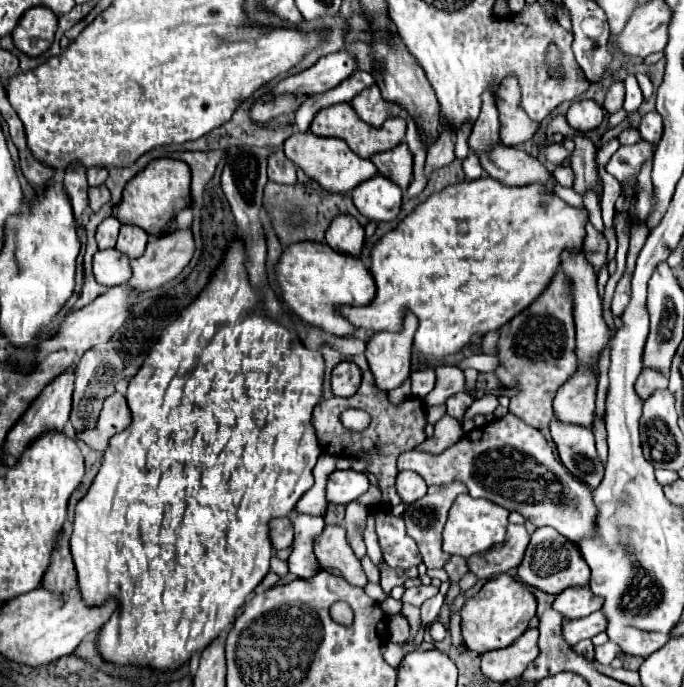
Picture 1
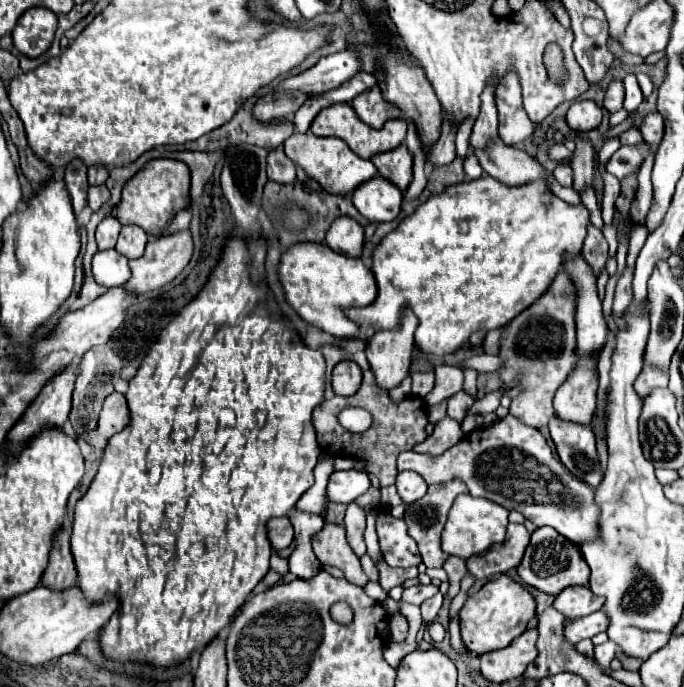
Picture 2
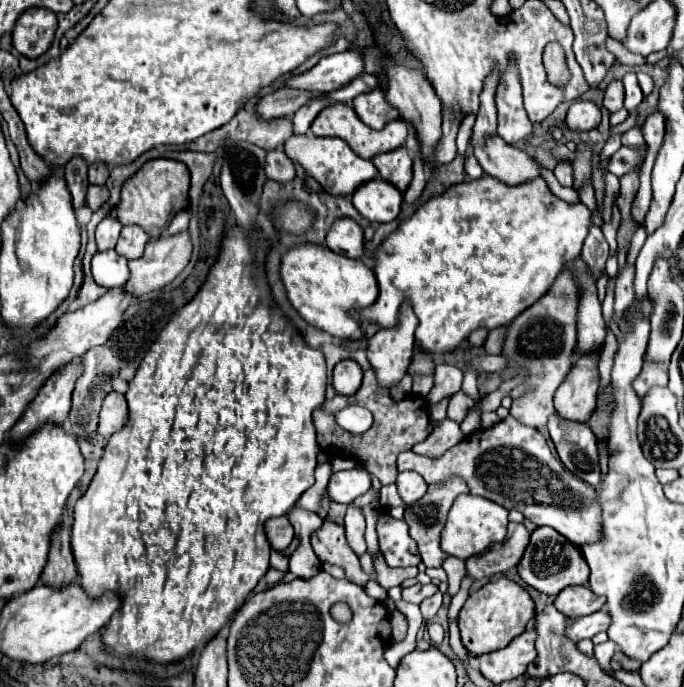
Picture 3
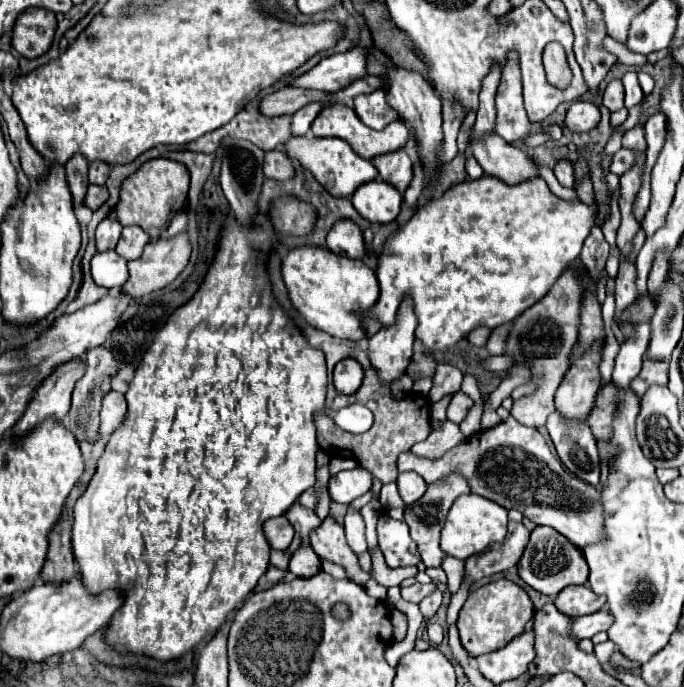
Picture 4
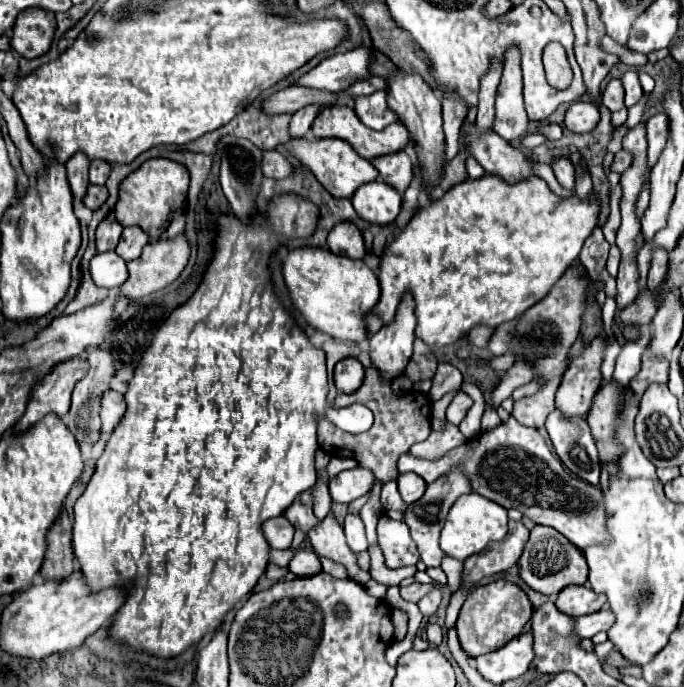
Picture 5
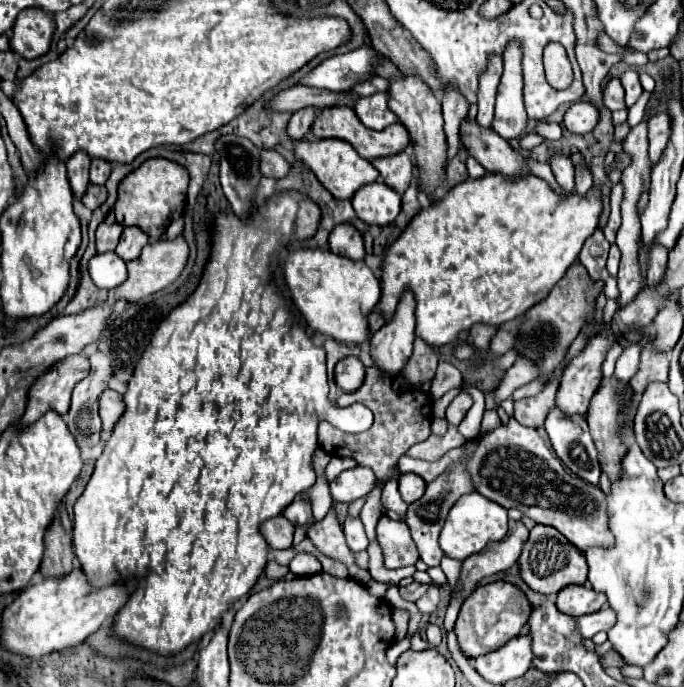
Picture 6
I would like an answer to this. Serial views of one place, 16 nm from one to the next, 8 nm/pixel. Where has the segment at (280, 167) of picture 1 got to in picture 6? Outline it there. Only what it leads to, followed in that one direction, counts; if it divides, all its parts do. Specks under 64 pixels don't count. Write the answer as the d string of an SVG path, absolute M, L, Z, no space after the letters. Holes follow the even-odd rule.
M262 150L260 156L260 172L270 178L284 178L290 170L290 164L274 150Z

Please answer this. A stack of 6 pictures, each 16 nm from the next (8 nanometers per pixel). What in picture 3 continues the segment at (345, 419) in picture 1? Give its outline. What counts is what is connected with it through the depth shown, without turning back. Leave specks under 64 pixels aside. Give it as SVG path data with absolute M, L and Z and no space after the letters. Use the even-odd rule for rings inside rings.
M358 404L346 406L335 414L335 419L341 428L353 434L362 434L372 426L372 412Z

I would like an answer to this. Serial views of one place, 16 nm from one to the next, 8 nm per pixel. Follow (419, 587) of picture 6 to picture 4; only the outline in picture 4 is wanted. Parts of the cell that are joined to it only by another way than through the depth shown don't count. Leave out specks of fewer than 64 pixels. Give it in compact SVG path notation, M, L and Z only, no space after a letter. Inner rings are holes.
M412 584L412 586L408 586L408 588L404 588L404 600L408 600L408 602L414 602L414 604L418 604L424 596L428 596L432 590L436 590L436 586L434 584Z

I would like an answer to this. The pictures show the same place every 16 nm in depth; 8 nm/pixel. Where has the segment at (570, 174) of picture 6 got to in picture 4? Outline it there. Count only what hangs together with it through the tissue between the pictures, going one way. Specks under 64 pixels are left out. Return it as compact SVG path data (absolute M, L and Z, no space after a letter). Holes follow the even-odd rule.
M558 160L554 166L554 176L558 178L558 182L564 188L572 188L574 186L574 166L570 160Z

